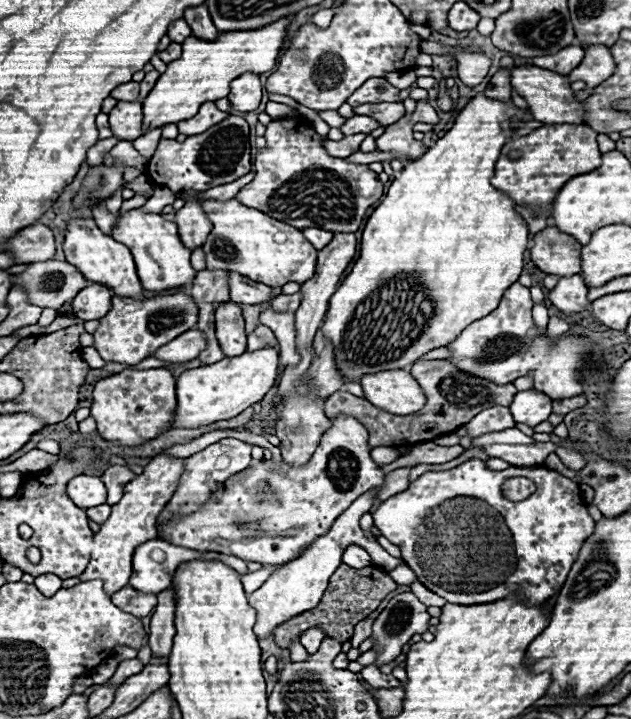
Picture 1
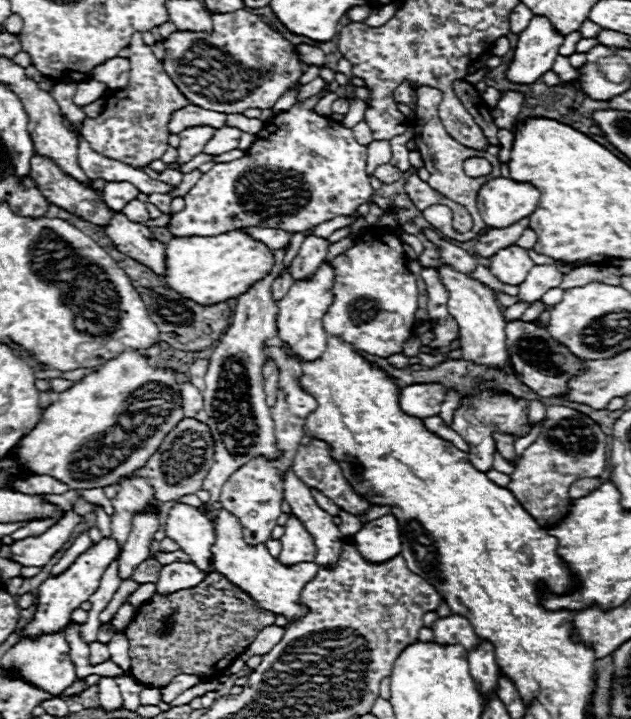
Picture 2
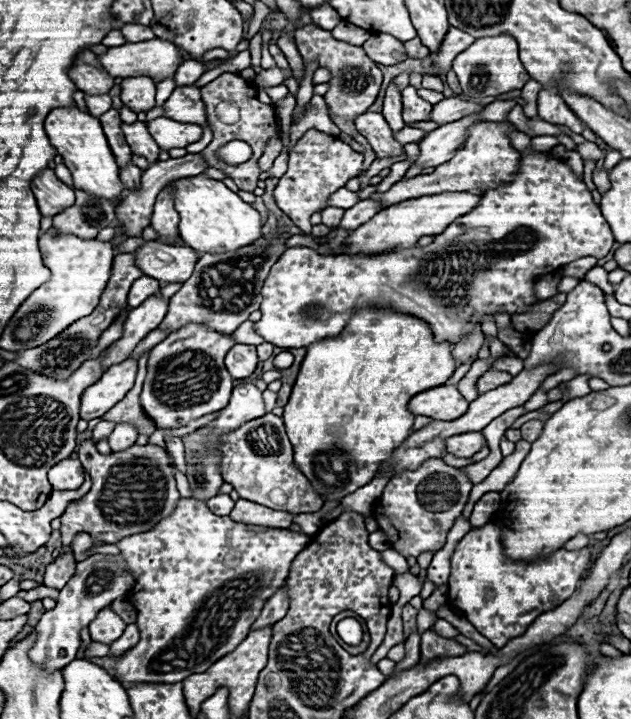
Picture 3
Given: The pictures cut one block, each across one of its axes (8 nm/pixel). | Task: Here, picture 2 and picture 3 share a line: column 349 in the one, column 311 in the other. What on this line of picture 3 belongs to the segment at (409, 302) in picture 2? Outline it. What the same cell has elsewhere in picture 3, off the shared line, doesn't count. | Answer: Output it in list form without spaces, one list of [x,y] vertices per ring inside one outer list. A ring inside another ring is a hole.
[[[530,154],[520,160],[520,172],[512,182],[486,190],[478,208],[452,222],[424,248],[392,250],[378,258],[346,258],[342,254],[320,256],[312,248],[288,248],[272,266],[262,286],[262,318],[254,322],[254,332],[280,348],[306,348],[310,342],[316,342],[316,338],[340,334],[354,310],[374,304],[390,306],[406,314],[418,314],[418,318],[430,322],[434,338],[456,344],[462,334],[482,322],[476,318],[482,318],[486,312],[496,314],[498,308],[504,308],[514,314],[524,312],[526,306],[538,302],[532,294],[532,286],[540,276],[584,256],[604,258],[612,246],[614,236],[610,226],[594,204],[586,184],[572,172],[572,168],[562,158]]]

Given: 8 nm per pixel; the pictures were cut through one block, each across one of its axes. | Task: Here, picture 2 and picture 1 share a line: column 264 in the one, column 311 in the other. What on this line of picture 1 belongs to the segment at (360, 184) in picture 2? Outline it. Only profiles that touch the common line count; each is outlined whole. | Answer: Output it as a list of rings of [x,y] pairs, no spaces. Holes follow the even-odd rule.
[[[304,116],[272,120],[266,128],[266,148],[256,154],[256,176],[244,190],[238,192],[238,202],[248,208],[258,208],[264,214],[300,230],[318,226],[322,230],[330,230],[332,234],[356,232],[362,224],[366,210],[380,200],[384,184],[378,180],[378,174],[370,170],[366,164],[352,164],[344,158],[330,156],[324,148],[326,140],[328,138],[322,138],[314,132],[312,122]]]

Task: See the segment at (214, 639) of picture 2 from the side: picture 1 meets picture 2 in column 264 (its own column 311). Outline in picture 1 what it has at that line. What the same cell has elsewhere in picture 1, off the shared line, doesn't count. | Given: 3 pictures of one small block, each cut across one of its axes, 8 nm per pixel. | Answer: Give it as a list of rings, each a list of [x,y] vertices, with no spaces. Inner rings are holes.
[[[342,564],[330,578],[330,584],[320,600],[320,604],[314,608],[314,610],[308,610],[300,616],[294,616],[290,618],[290,622],[284,622],[280,624],[276,630],[274,630],[274,640],[280,648],[288,648],[288,642],[294,640],[298,642],[298,636],[308,630],[308,628],[314,628],[314,626],[320,626],[326,636],[330,638],[336,638],[338,642],[348,642],[354,634],[354,626],[364,620],[366,616],[370,616],[378,606],[380,602],[392,592],[396,590],[396,582],[388,576],[388,572],[384,572],[382,568],[378,566],[368,566],[368,568],[362,568],[362,570],[354,570],[346,564]]]

